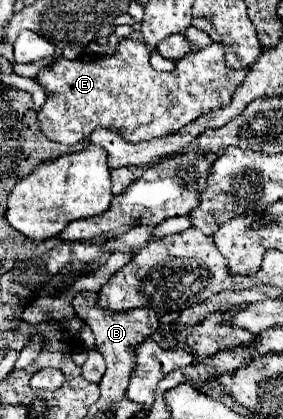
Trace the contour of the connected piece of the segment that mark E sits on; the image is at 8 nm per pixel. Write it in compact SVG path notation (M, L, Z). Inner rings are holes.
M124 38L120 40L120 48L116 56L82 54L76 60L60 58L52 68L42 70L36 76L36 80L46 92L52 92L52 96L46 98L44 108L38 112L38 120L42 124L42 132L52 142L70 144L70 146L82 142L82 138L88 138L98 128L116 128L132 144L140 140L162 138L172 132L178 132L182 126L190 124L202 114L212 112L212 108L220 108L228 104L228 100L232 98L232 92L236 90L236 84L244 80L244 72L246 70L240 70L240 72L230 70L224 64L222 44L210 44L208 48L200 52L184 56L182 60L176 62L174 72L156 72L150 66L150 48L144 42Z

